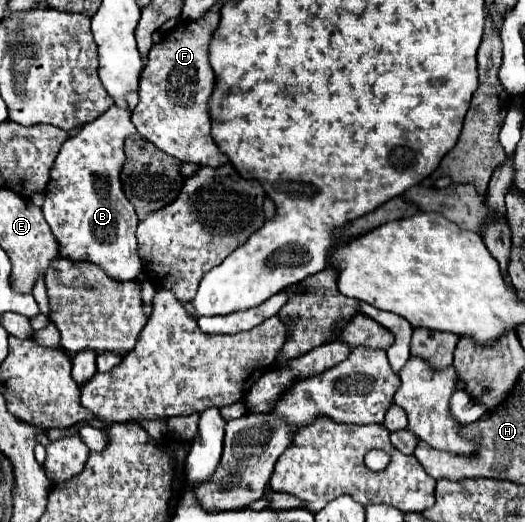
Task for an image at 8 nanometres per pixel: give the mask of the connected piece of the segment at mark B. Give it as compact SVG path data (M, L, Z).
M109 107L63 143L45 187L43 215L55 239L75 241L75 261L95 263L115 281L135 281L141 273L135 239L139 219L121 187L123 141L133 133L137 129L131 121L131 109Z

